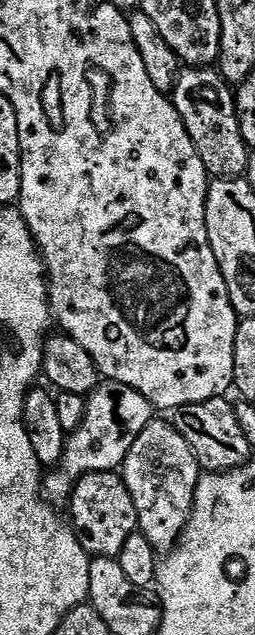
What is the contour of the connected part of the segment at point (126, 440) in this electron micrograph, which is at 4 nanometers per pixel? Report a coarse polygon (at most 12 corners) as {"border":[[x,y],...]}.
{"border":[[102,380],[64,442],[66,470],[117,471],[152,415]]}

